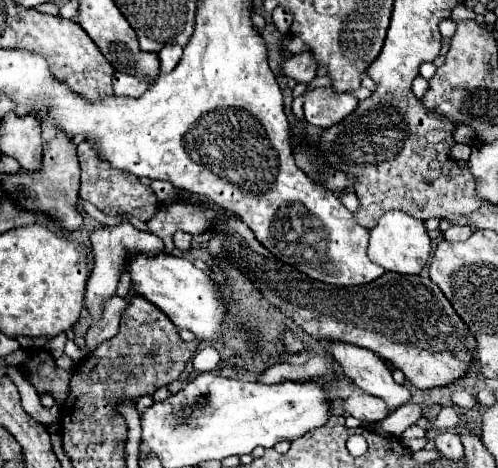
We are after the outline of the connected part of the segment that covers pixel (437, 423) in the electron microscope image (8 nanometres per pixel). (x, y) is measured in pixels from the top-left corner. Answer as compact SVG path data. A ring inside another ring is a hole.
M452 407L443 408L438 415L437 419L434 422L428 421L426 417L422 417L420 421L418 421L418 425L422 425L422 427L426 427L426 431L430 431L430 429L445 429L445 428L453 428L458 425L460 419L458 413Z

